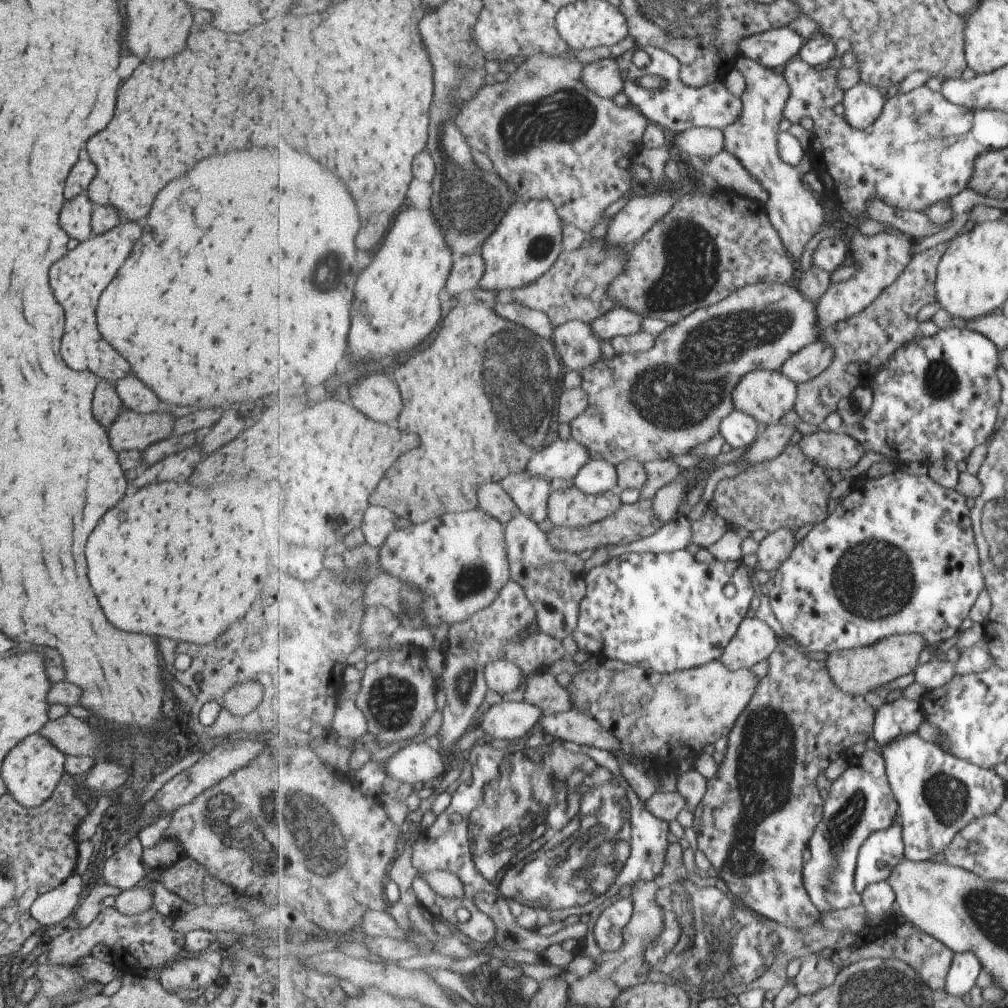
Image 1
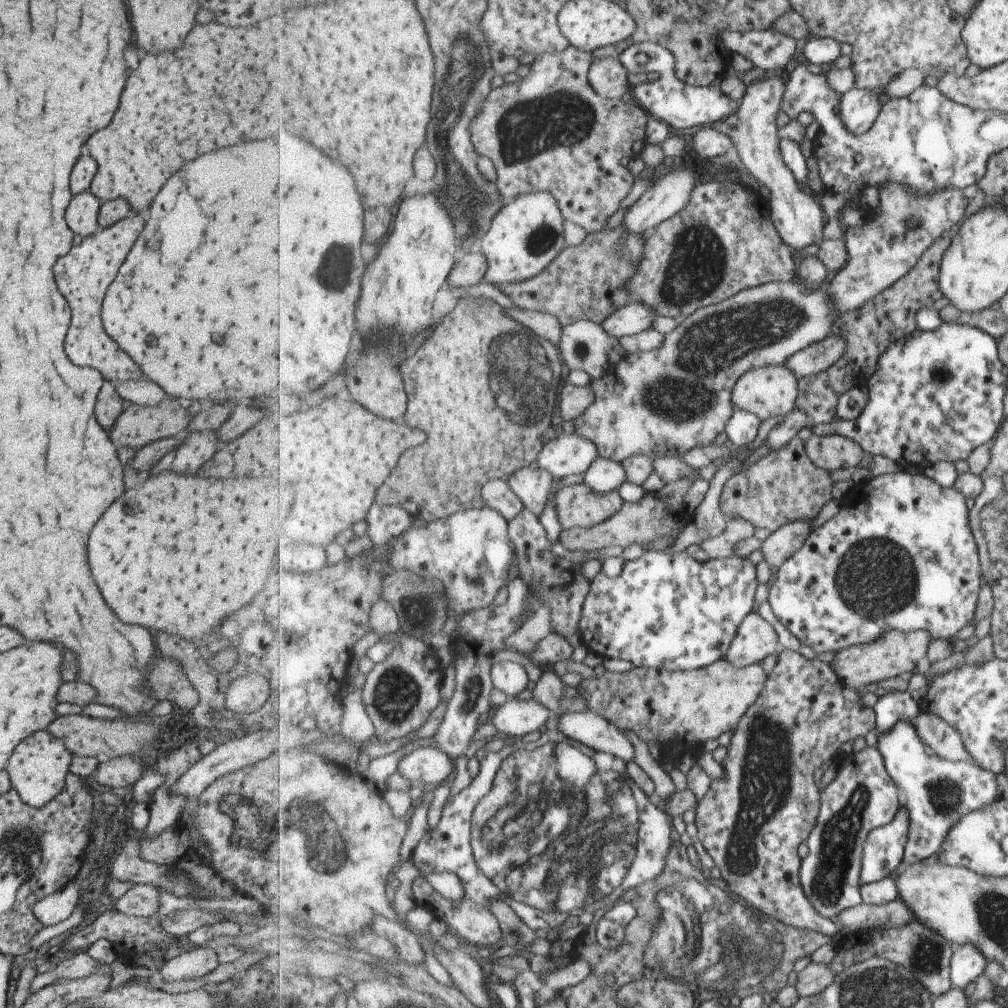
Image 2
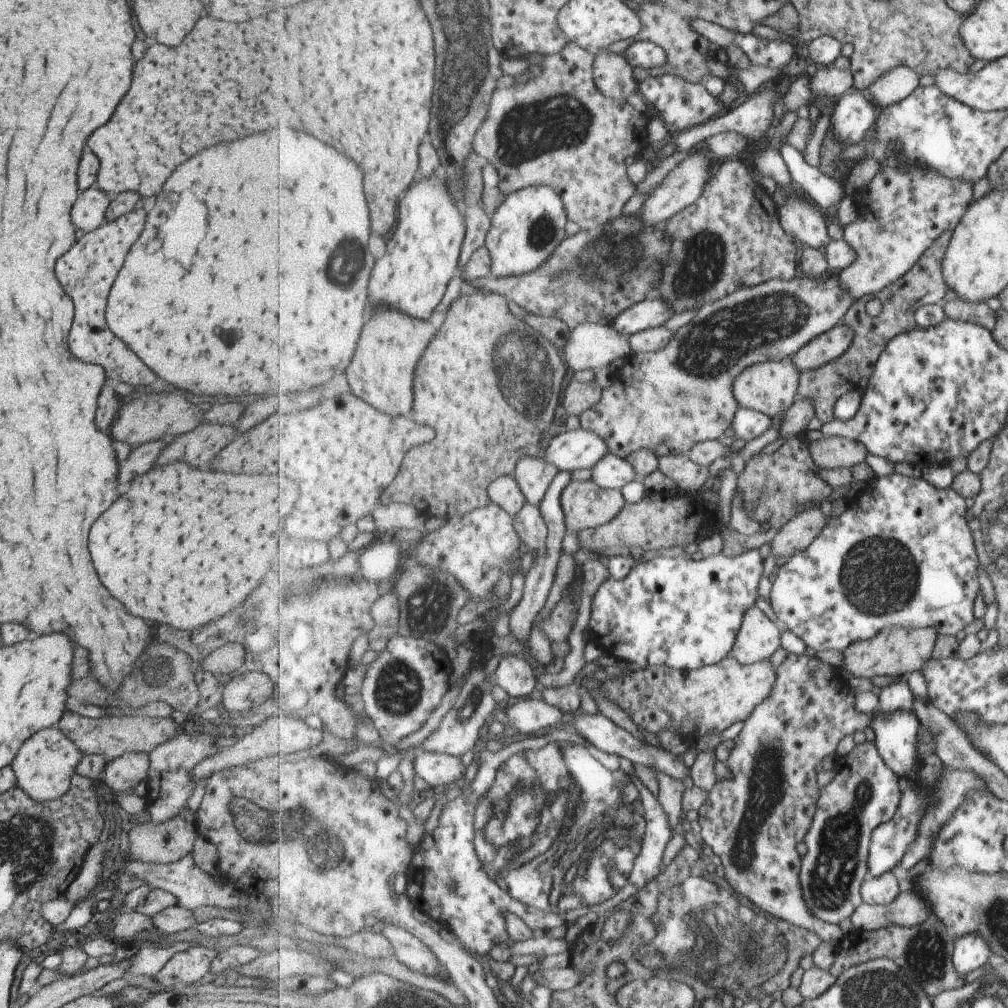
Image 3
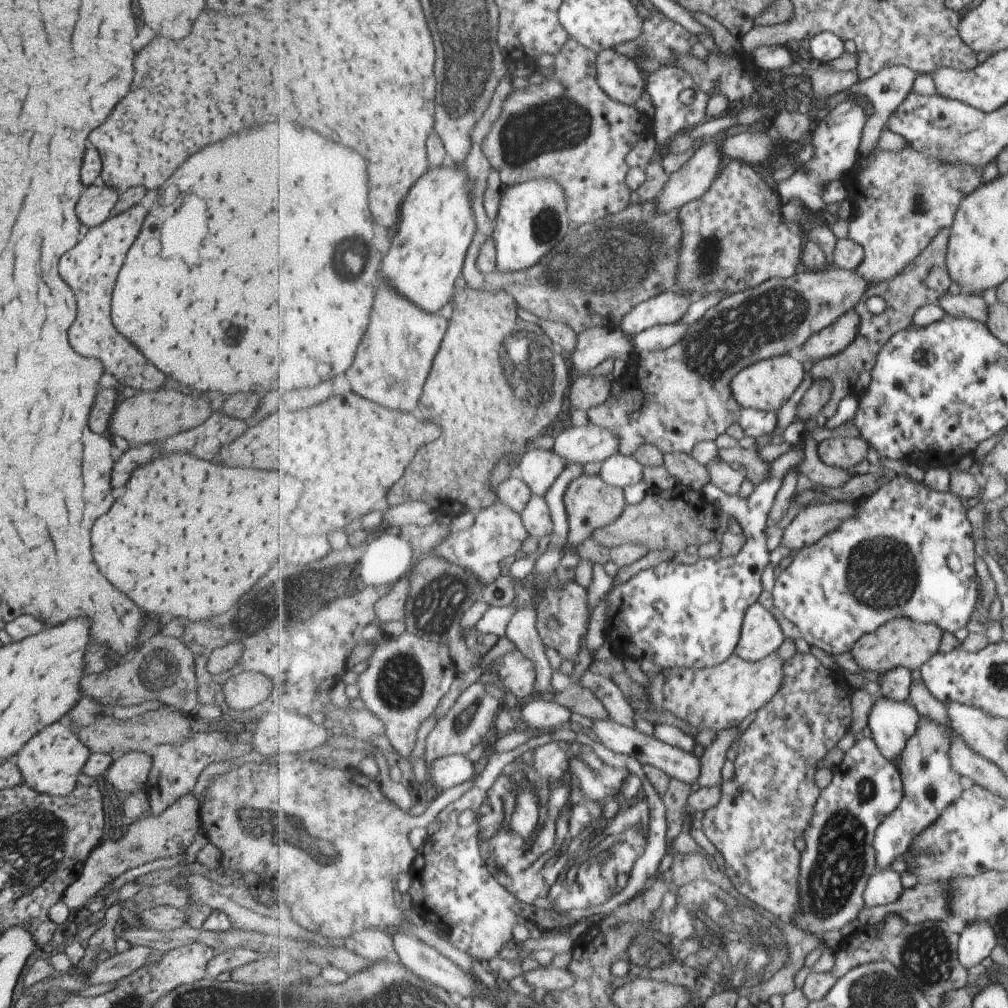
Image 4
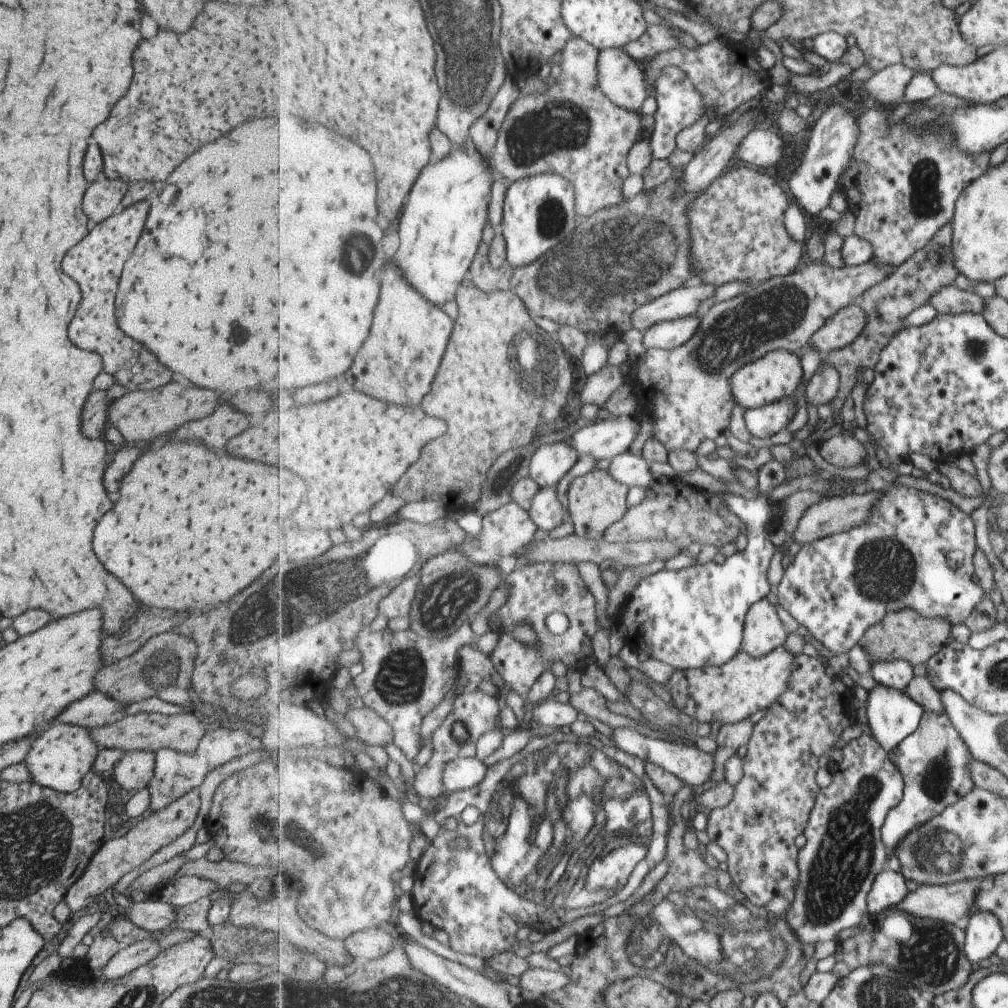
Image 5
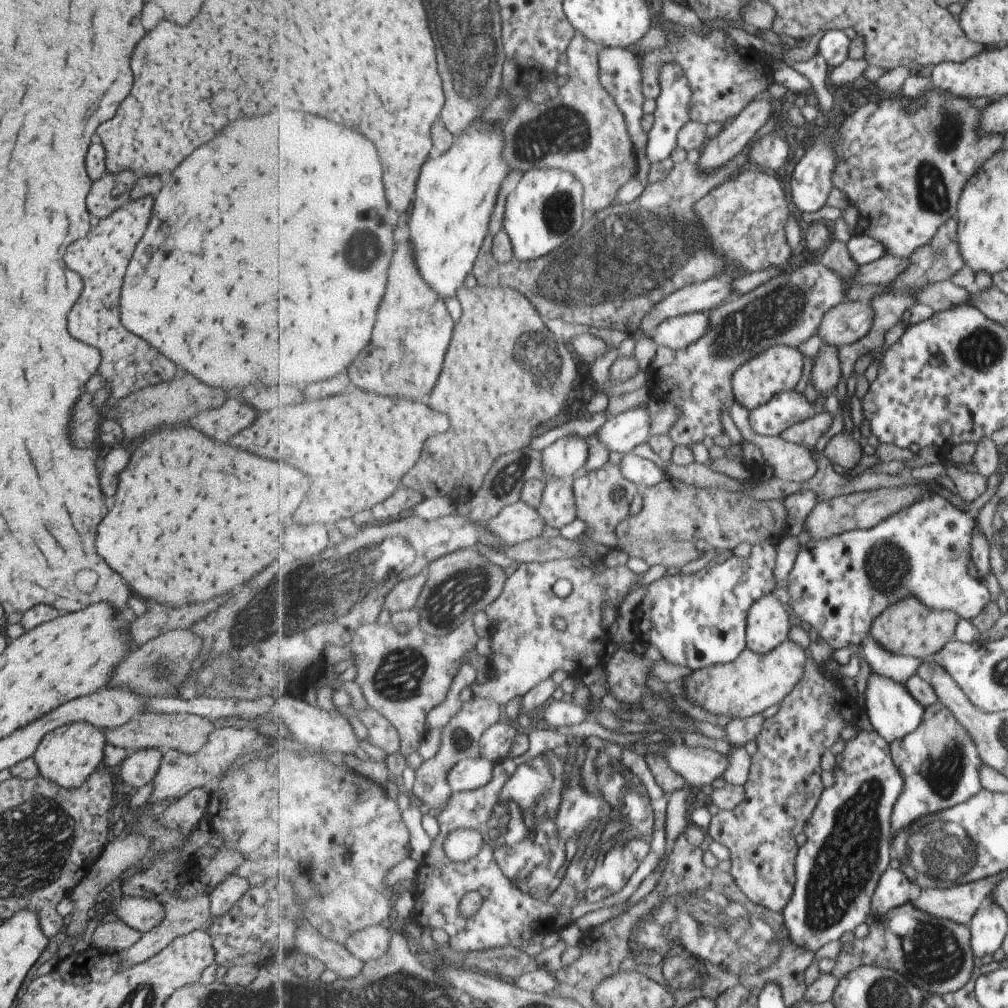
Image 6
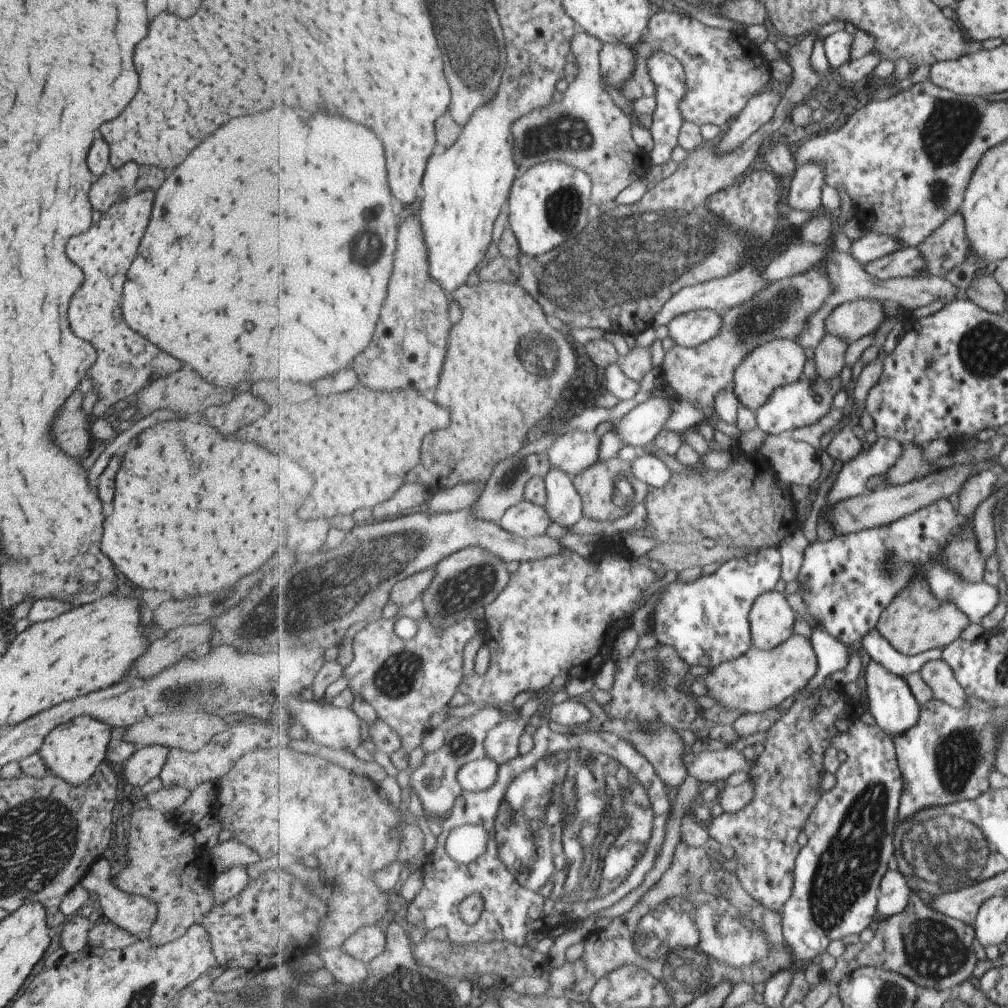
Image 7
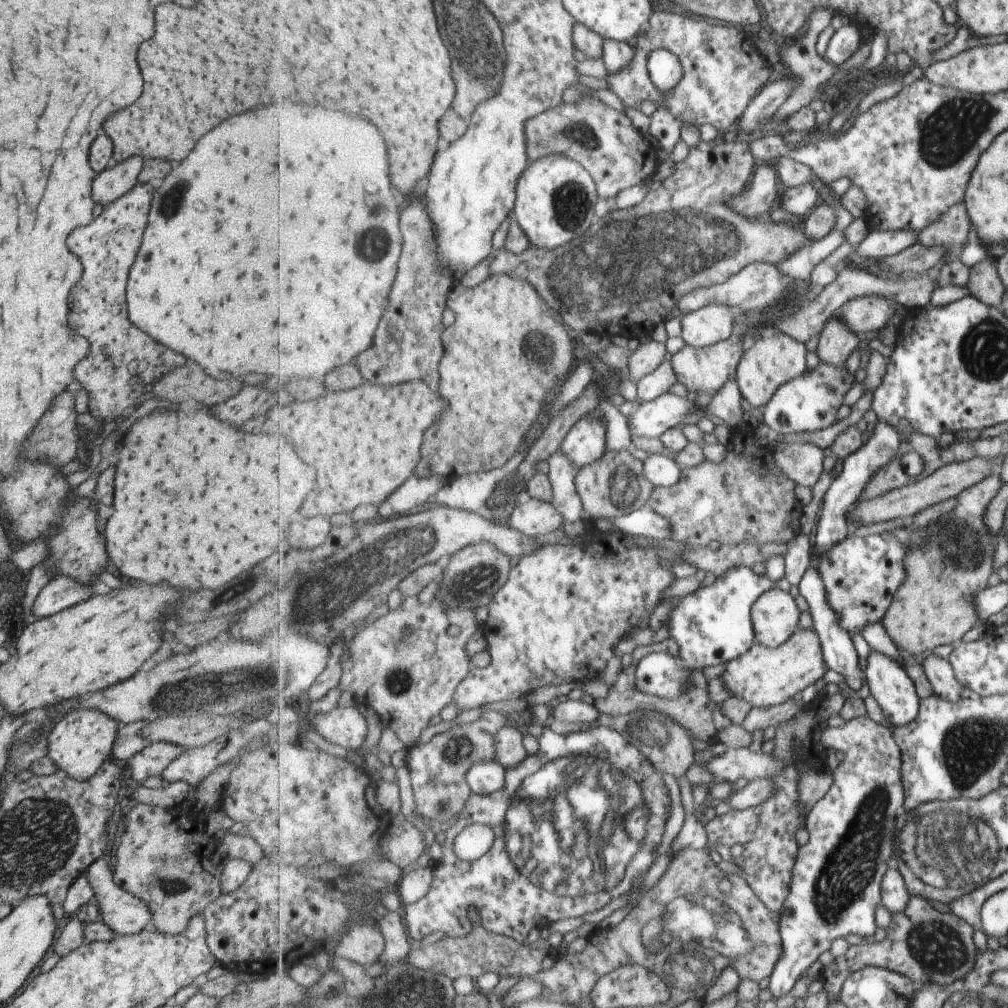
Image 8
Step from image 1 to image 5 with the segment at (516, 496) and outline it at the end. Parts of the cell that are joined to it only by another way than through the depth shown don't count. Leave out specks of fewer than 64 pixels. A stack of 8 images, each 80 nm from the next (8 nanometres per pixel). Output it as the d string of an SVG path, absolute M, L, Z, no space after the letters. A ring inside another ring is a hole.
M565 440L541 445L531 458L529 477L535 480L535 484L539 484L539 488L555 487L577 464L579 457L577 450Z

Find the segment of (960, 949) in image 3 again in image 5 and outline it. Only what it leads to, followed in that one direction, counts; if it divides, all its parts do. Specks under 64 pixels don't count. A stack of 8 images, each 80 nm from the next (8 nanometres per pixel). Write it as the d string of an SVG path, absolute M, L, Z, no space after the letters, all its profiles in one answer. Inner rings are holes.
M973 912L963 932L963 953L970 964L988 959L1003 939L999 920L991 912Z

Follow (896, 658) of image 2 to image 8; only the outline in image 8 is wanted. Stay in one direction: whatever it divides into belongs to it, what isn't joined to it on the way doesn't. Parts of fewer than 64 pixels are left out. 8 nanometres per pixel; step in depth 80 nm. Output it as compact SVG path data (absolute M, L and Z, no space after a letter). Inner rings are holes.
M991 473L983 480L962 490L955 497L955 506L948 513L946 525L937 523L931 527L926 543L920 547L913 547L906 554L906 580L899 587L890 610L882 620L899 648L907 649L916 657L923 656L943 644L954 645L963 640L963 636L967 636L967 632L971 632L971 628L975 628L975 624L979 624L979 620L982 620L979 613L976 613L972 601L975 593L991 584L991 576L995 576L995 552L999 552L999 540L990 535L990 530L982 518L986 506L1000 489L1000 485L999 476Z

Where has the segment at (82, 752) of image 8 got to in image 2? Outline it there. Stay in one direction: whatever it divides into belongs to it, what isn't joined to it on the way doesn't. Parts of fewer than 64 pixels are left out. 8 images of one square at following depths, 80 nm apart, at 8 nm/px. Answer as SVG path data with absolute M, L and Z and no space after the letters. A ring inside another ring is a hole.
M47 729L35 731L17 744L8 758L4 769L8 772L10 788L29 806L39 808L47 804L63 788L72 756L63 741Z

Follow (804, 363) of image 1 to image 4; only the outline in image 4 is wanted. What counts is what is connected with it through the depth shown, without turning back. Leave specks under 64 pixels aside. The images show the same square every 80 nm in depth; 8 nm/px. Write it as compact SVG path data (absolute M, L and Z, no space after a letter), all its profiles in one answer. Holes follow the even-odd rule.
M851 309L833 324L816 332L805 344L808 362L815 364L822 358L838 355L856 338L862 324L862 316Z

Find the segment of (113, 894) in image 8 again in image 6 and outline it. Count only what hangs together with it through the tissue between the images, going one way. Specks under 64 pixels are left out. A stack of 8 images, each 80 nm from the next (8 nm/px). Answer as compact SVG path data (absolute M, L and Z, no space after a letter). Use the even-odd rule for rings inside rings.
M122 895L119 900L112 901L108 918L114 917L121 920L129 928L143 934L159 926L163 916L165 916L165 910L157 900Z

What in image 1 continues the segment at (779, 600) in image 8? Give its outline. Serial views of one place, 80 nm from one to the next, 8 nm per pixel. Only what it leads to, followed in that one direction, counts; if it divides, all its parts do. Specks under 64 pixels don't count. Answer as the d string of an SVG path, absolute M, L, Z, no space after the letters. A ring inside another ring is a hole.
M746 618L731 640L721 660L734 671L752 669L778 650L780 640L775 630L759 618Z

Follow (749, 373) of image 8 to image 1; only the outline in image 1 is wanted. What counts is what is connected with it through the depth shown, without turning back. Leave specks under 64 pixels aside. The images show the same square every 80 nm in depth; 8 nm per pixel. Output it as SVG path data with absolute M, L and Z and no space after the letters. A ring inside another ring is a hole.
M757 369L742 378L735 387L734 398L737 409L755 417L759 423L776 425L789 410L796 408L798 384L790 376L783 374L781 370Z

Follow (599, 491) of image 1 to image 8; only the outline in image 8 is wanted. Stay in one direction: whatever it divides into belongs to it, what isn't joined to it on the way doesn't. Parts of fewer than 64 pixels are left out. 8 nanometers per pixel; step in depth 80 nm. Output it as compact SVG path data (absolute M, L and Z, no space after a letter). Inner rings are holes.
M653 453L638 469L656 487L672 487L682 478L682 467L673 457Z

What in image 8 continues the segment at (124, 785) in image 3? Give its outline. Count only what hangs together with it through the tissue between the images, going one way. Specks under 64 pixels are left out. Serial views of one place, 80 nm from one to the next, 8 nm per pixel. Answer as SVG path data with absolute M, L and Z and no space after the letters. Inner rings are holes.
M165 741L145 745L128 760L130 778L140 785L147 776L160 776L165 767L183 750L185 748Z

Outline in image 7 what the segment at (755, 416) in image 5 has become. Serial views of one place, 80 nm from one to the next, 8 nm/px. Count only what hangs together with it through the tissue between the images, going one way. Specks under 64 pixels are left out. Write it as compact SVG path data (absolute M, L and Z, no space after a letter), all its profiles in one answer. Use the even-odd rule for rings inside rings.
M817 375L811 381L798 380L797 383L779 387L773 396L757 411L758 426L767 434L789 434L791 430L803 428L803 426L811 426L817 424L821 418L825 418L835 402L835 394L843 388L841 376L837 375L832 379L824 379L821 375Z

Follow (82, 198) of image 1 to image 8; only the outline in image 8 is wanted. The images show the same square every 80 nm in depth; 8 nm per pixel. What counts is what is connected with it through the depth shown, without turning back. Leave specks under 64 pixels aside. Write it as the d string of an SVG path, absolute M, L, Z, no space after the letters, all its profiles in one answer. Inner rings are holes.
M131 156L125 162L101 170L93 180L91 198L97 204L109 204L111 200L129 192L130 188L138 182L142 162L139 156Z

